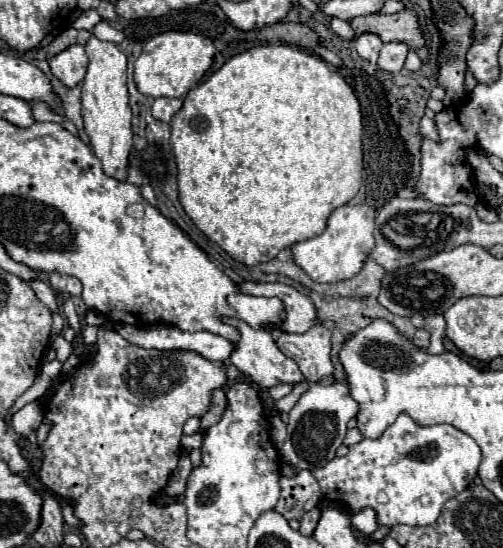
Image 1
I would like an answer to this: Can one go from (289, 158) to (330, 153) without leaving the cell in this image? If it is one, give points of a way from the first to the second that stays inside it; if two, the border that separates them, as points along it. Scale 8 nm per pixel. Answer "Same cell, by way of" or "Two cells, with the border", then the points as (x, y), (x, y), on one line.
Same cell, by way of (308, 152)

